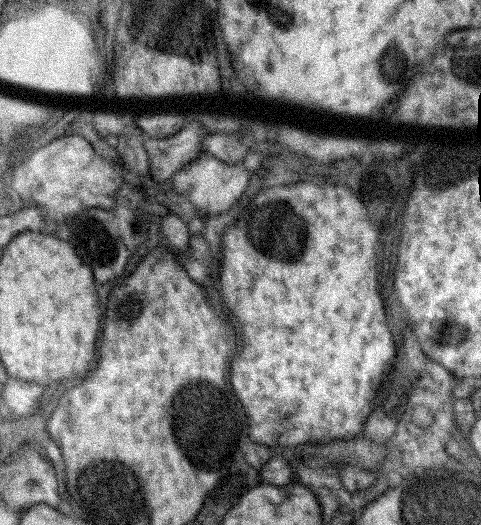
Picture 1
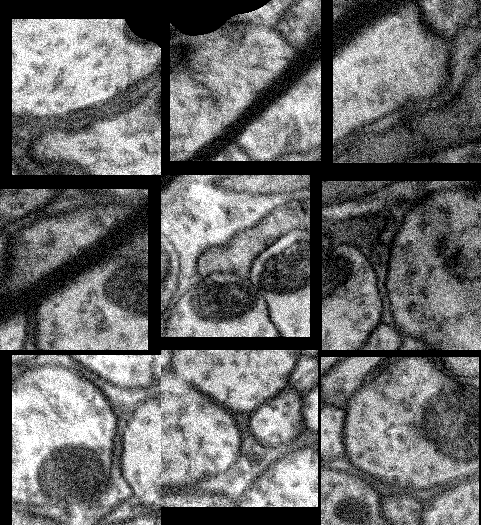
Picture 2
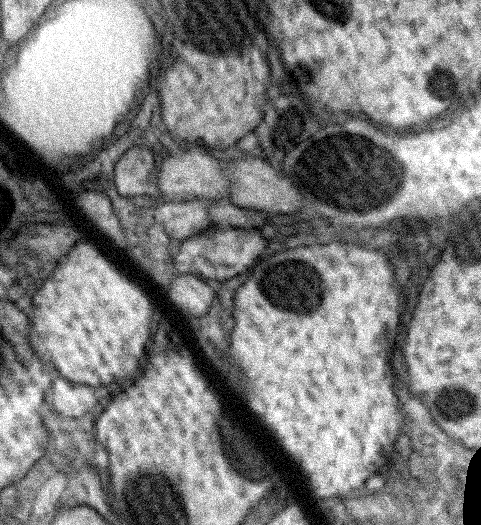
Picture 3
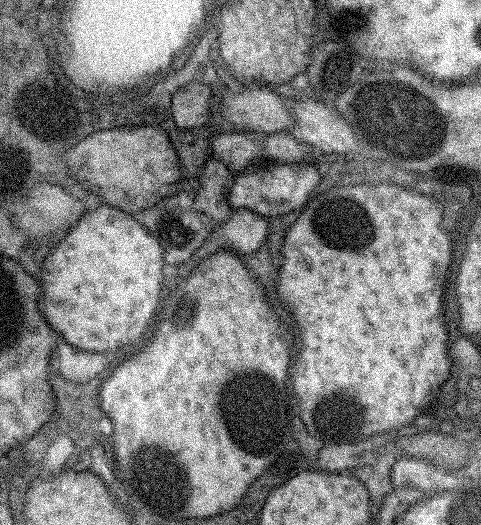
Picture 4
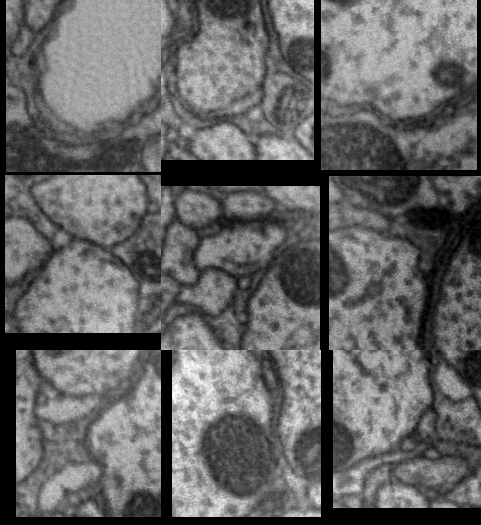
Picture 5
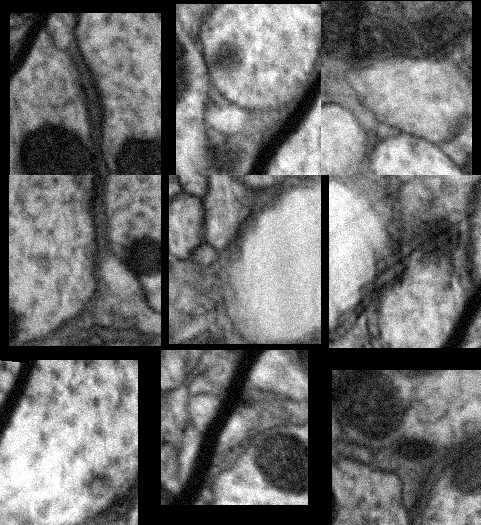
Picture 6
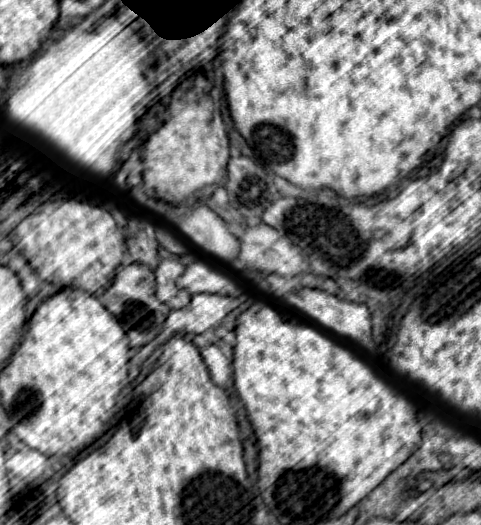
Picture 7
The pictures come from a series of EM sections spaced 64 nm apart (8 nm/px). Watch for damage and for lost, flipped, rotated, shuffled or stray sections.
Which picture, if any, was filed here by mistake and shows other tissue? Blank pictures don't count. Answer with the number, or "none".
2

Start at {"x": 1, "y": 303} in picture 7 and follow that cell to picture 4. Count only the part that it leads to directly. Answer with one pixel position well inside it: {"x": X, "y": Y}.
{"x": 47, "y": 209}

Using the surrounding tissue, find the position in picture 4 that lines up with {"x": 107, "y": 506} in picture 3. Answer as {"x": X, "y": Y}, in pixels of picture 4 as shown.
{"x": 111, "y": 472}

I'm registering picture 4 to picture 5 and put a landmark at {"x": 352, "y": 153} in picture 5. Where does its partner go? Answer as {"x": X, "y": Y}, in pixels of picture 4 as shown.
{"x": 392, "y": 114}

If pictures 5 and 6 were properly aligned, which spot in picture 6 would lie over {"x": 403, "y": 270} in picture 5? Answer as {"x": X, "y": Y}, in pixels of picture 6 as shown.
{"x": 388, "y": 504}

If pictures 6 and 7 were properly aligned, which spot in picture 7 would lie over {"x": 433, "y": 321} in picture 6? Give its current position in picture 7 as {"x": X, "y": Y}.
{"x": 199, "y": 155}

